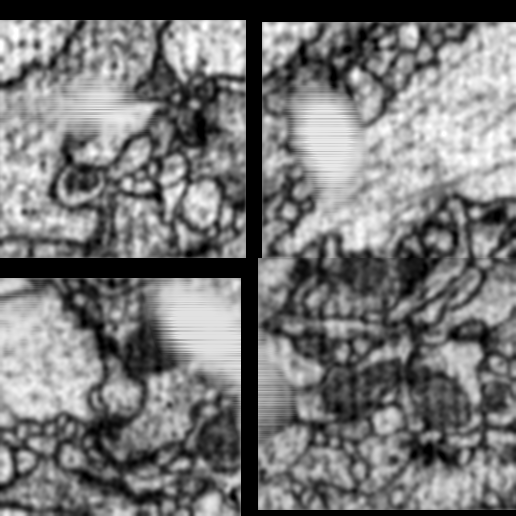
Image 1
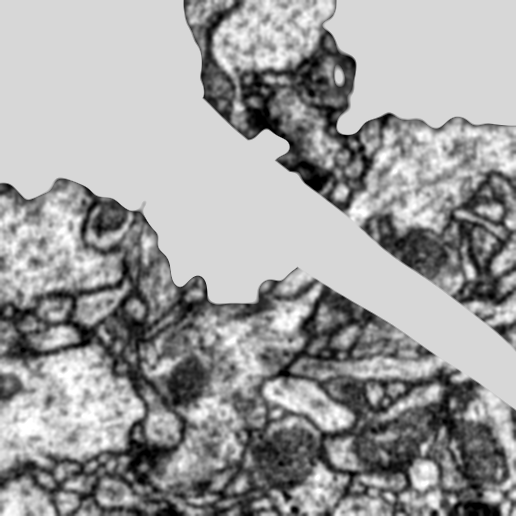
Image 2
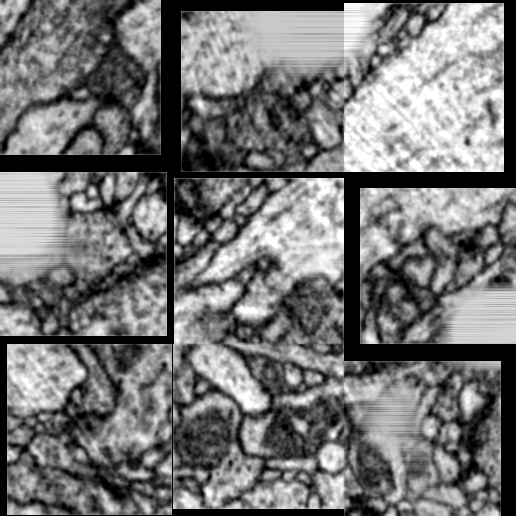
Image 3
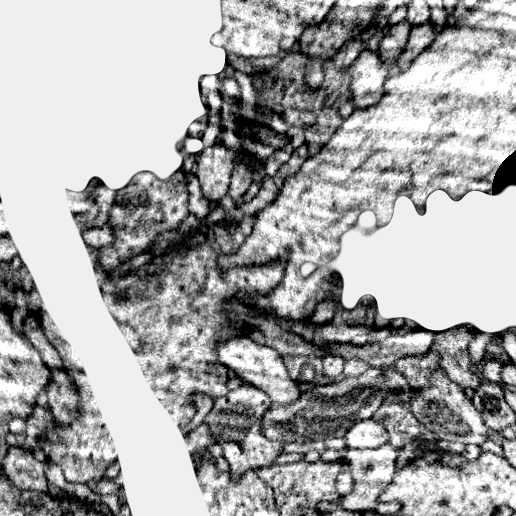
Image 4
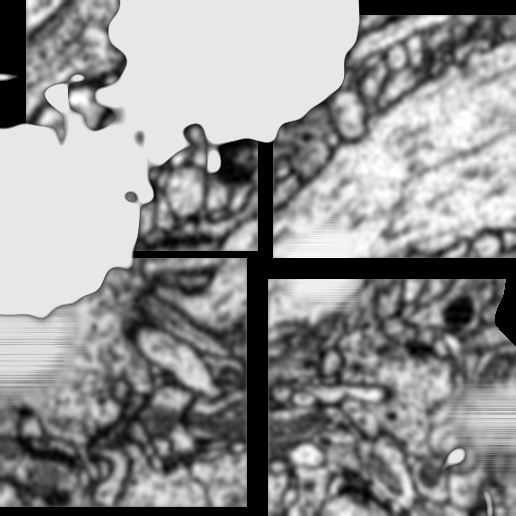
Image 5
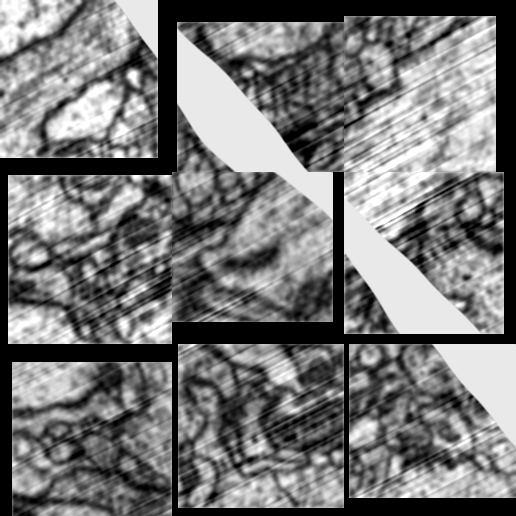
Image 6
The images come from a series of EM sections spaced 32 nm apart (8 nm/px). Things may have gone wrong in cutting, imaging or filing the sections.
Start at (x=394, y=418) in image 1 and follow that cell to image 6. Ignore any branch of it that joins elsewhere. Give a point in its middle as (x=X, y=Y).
(x=366, y=432)

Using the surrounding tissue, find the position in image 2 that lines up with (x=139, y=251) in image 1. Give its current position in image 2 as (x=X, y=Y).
(x=166, y=288)

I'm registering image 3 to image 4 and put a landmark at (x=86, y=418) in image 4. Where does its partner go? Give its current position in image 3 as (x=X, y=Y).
(x=118, y=408)

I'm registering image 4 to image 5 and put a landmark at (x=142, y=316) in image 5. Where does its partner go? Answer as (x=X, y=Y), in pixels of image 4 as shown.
(x=221, y=323)

